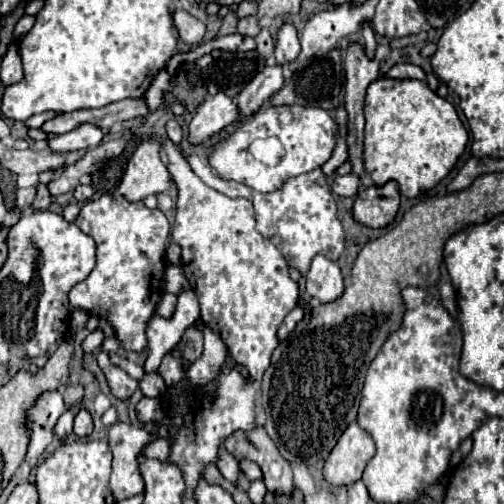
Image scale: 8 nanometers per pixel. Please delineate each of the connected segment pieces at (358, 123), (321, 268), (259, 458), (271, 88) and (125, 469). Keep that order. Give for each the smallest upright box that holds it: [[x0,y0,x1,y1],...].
[[343,42,379,176],[307,254,343,302],[225,428,293,496],[237,66,283,120],[109,422,159,500]]

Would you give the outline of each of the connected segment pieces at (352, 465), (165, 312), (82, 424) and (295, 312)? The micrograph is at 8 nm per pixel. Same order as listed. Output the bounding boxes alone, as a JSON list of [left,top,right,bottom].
[[323,422,375,486],[157,294,177,318],[73,410,93,438],[279,306,303,340]]

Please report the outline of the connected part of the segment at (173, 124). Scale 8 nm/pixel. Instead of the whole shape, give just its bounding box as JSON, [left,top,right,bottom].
[167,120,181,150]

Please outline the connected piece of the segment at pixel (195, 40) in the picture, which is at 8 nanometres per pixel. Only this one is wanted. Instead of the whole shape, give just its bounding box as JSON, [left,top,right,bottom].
[173,10,205,44]

